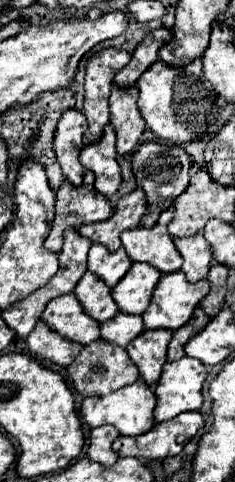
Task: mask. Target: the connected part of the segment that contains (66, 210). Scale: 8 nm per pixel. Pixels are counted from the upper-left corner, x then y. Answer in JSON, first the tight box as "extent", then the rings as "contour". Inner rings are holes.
{"extent":[44,180,112,252],"contour":[[[64,180],[58,190],[56,210],[58,212],[52,222],[50,234],[44,240],[44,246],[54,252],[62,250],[62,232],[68,226],[76,228],[80,224],[102,222],[112,216],[112,204],[108,198],[104,198],[96,190],[90,190],[86,184],[72,186],[68,184],[68,180]]]}

